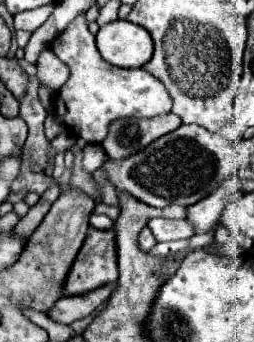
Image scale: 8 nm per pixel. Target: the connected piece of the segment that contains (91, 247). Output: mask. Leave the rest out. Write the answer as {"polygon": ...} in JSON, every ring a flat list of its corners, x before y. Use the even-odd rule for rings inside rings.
{"polygon":[[90,226,90,232,64,280,62,296,82,296,84,292,92,292,92,288,114,284,116,280,118,264,114,230,104,232]]}

